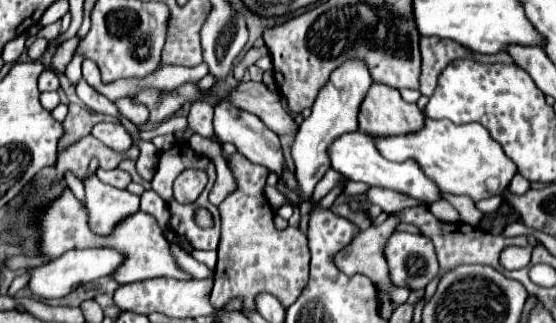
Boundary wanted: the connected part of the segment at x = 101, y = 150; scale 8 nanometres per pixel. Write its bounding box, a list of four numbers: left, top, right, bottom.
[57,137,111,179]

